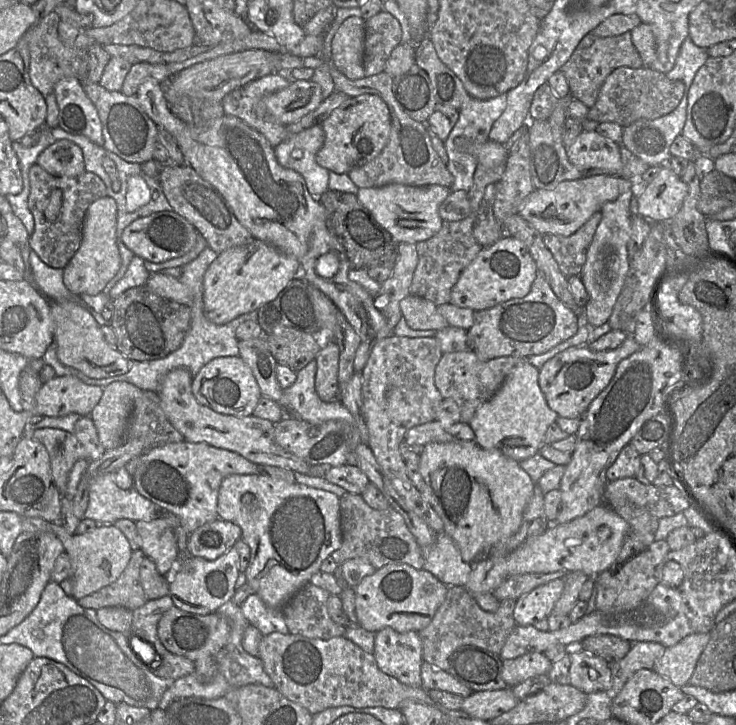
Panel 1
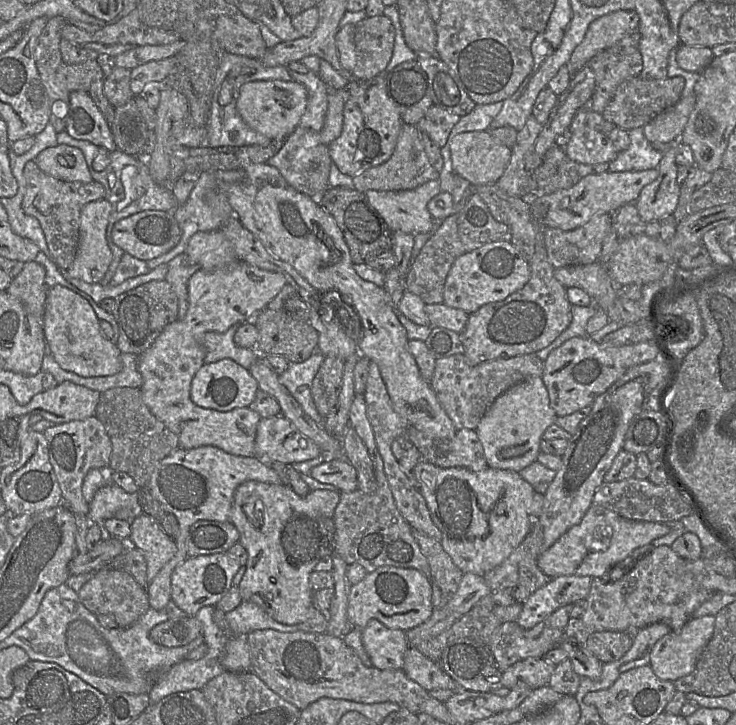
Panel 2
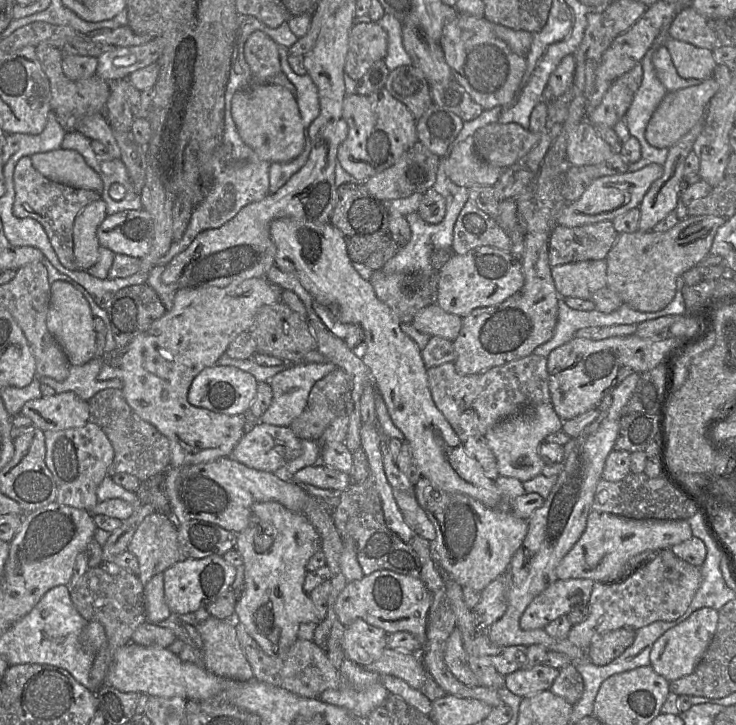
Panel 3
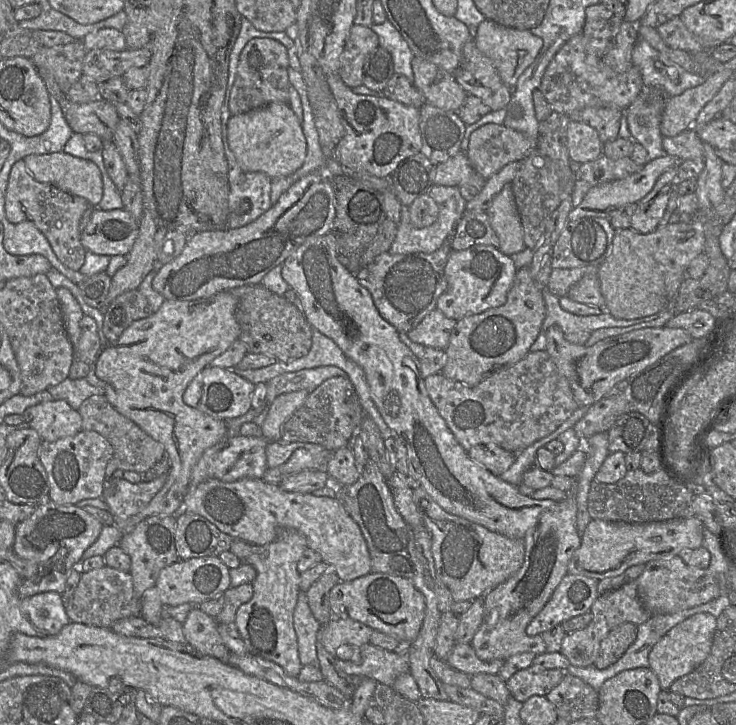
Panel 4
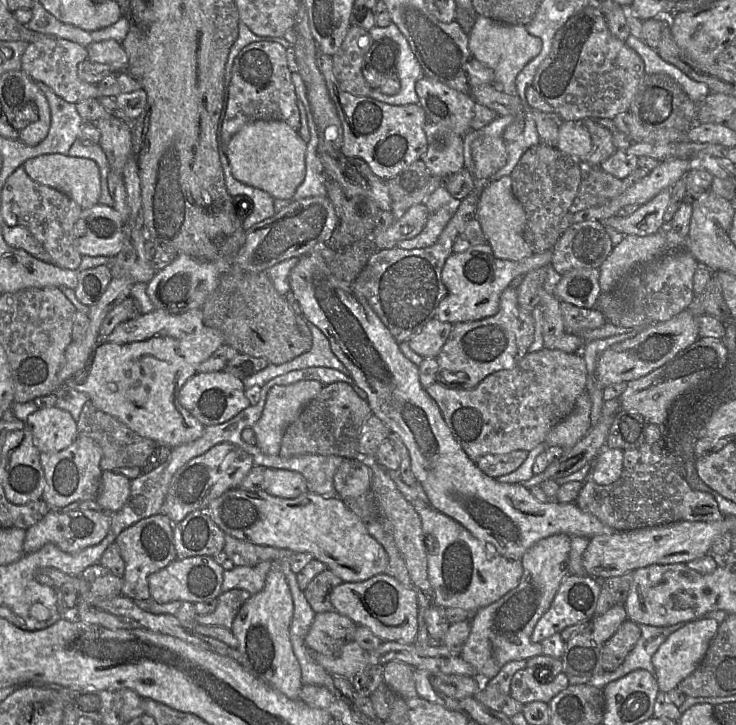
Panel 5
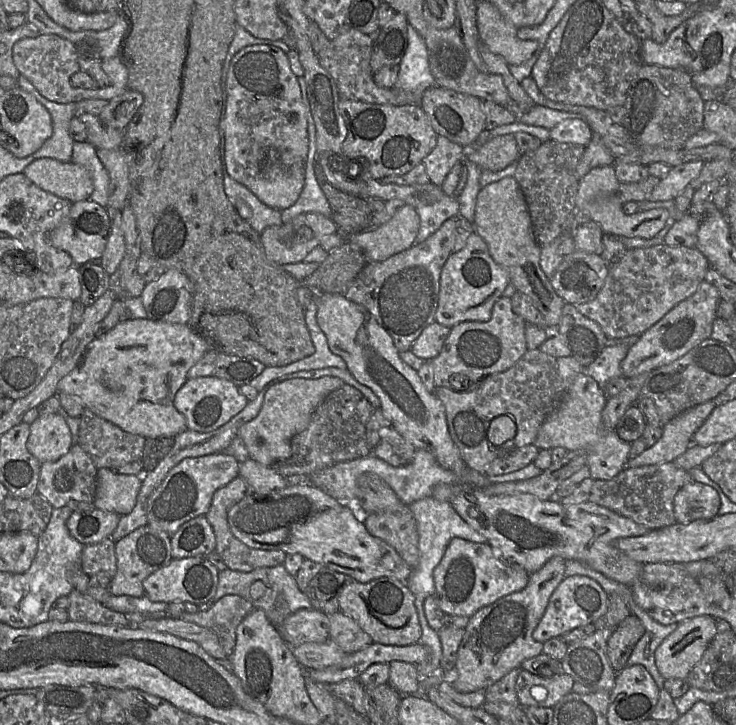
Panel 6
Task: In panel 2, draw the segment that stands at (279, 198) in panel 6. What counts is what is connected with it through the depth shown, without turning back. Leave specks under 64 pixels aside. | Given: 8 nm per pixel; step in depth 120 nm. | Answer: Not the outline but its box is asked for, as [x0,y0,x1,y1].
[236,80,308,139]

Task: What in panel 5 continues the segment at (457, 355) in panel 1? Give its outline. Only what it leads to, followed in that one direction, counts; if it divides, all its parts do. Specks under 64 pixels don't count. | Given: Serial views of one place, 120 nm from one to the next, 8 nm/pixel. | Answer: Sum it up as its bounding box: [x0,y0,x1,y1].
[427,348,587,463]

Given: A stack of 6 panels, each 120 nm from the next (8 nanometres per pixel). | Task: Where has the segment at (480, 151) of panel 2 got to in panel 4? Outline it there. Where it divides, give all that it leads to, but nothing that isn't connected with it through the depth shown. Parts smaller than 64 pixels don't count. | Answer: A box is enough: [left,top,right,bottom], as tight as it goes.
[433,150,476,186]

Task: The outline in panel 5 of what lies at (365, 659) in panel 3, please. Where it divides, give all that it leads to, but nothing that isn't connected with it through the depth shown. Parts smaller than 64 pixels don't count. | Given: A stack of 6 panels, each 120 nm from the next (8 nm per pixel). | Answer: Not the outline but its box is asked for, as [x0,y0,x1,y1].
[305,611,356,657]

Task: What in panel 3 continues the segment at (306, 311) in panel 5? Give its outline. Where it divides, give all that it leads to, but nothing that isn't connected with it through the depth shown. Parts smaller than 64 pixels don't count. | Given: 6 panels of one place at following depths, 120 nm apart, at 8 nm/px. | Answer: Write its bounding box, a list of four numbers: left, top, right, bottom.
[270,218,545,520]

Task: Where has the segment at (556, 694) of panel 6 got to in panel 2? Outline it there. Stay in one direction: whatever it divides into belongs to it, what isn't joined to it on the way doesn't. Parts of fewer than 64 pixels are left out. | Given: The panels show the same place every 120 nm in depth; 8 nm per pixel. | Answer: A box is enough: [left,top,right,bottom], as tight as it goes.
[503,658,555,689]

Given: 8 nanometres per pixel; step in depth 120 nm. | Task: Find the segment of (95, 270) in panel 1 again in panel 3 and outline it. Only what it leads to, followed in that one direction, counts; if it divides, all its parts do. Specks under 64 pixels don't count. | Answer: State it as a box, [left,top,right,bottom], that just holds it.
[74,199,106,271]

